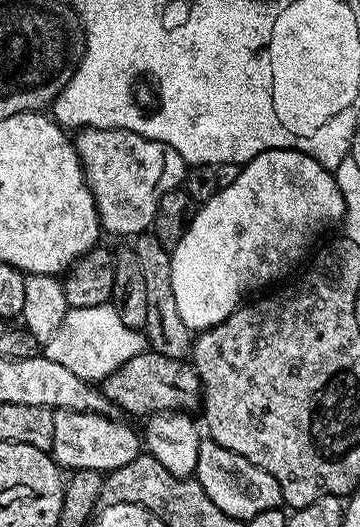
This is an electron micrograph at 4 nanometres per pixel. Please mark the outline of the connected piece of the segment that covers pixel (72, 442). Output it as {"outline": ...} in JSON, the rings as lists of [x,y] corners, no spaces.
{"outline":[[[63,408],[57,409],[52,426],[52,455],[59,468],[87,468],[105,474],[116,471],[120,466],[128,466],[128,462],[135,460],[140,454],[139,433],[134,433],[128,425],[114,419],[102,416],[99,412],[69,412]]]}

